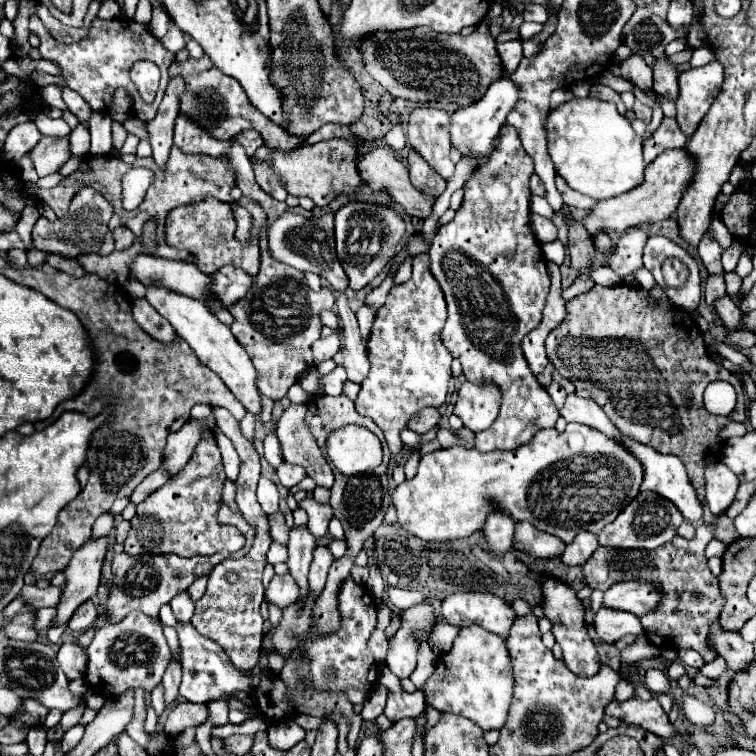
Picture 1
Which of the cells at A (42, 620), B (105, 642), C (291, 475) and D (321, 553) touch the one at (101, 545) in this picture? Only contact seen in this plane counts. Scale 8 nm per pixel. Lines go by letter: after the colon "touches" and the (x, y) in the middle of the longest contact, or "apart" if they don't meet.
A: touches (56, 615)
B: apart
C: apart
D: apart

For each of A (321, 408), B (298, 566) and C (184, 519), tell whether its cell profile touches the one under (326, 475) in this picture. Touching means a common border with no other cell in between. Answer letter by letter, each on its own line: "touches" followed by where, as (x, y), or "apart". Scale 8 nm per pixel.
A: touches (310, 430)
B: apart
C: apart

